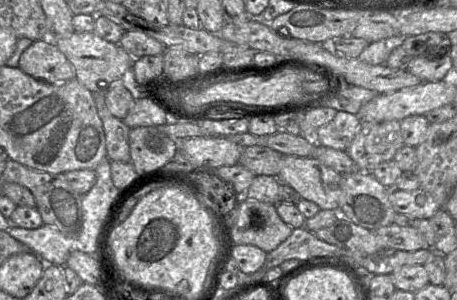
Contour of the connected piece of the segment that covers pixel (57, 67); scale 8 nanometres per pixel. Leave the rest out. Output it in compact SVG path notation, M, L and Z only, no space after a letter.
M51 38L33 43L21 54L18 67L27 75L56 84L75 78L75 71Z

